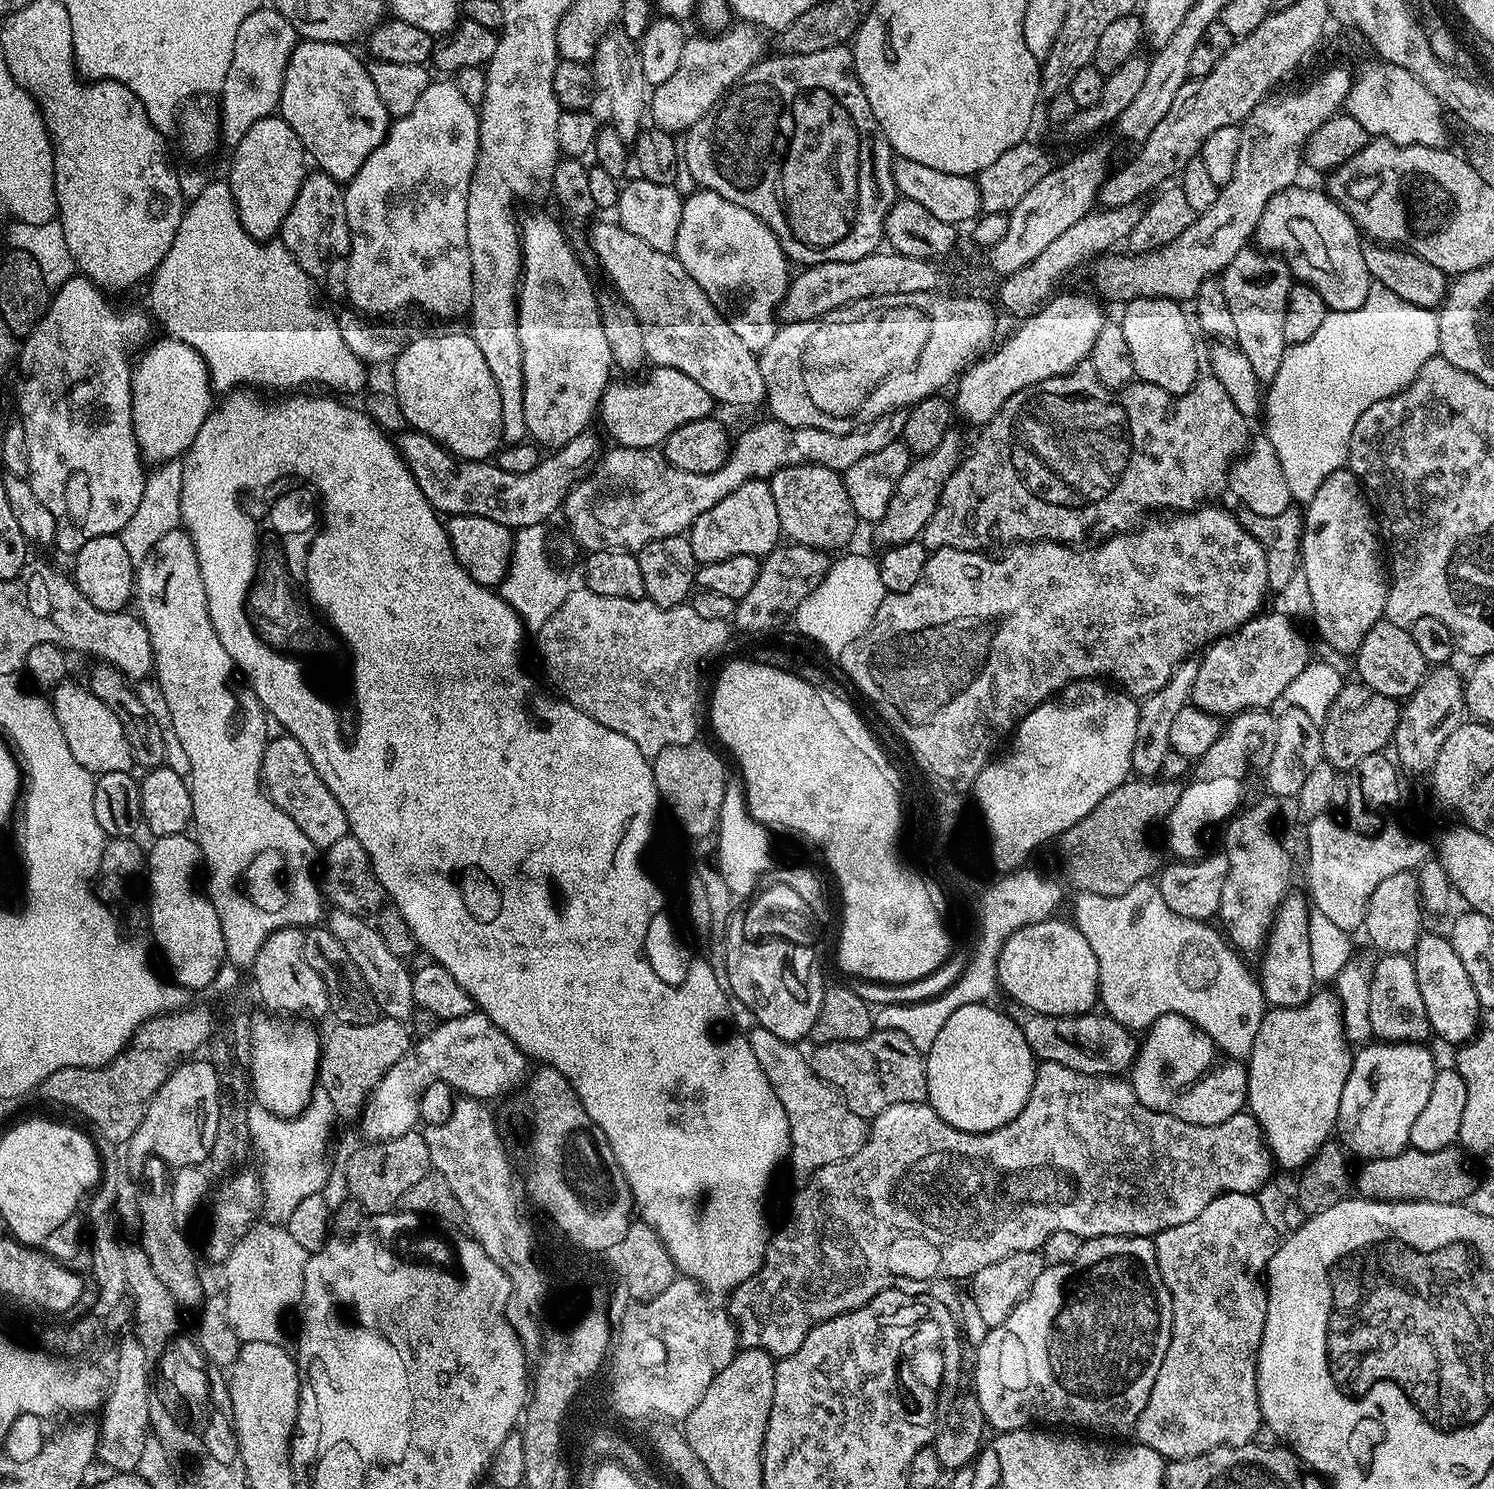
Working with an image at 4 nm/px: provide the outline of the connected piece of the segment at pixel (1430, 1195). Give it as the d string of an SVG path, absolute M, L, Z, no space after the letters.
M1414 1147L1394 1154L1390 1158L1363 1161L1354 1172L1354 1188L1366 1200L1386 1202L1438 1202L1439 1204L1459 1204L1467 1201L1478 1183L1470 1169L1464 1165L1465 1153L1459 1147L1443 1148L1437 1152L1423 1152Z

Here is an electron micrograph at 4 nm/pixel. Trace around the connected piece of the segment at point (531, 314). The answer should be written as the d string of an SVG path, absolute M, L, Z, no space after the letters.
M532 216L523 221L520 224L520 254L522 275L516 321L522 342L526 426L528 436L541 449L555 450L566 446L570 438L578 438L578 434L589 431L591 424L588 423L597 415L600 399L614 376L611 348L603 334L598 292L596 288L592 289L589 269L580 263L577 249L568 245L559 222L548 216Z

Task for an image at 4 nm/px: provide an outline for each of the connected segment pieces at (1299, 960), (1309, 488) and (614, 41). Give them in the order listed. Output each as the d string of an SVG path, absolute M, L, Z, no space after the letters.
M1285 895L1284 901L1276 909L1276 915L1272 917L1272 926L1268 930L1268 938L1259 957L1258 983L1265 1001L1273 1008L1296 1008L1299 1004L1304 1004L1312 996L1317 983L1314 966L1310 966L1310 904L1301 896Z
M1373 283L1370 294L1366 294L1366 302L1362 302L1358 310L1329 311L1328 316L1322 318L1322 326L1318 326L1314 338L1285 347L1282 366L1278 366L1278 374L1274 374L1266 388L1262 421L1268 431L1266 438L1270 446L1274 446L1274 454L1278 454L1278 462L1282 462L1286 486L1290 486L1290 494L1297 505L1310 503L1318 486L1322 486L1330 474L1347 465L1350 434L1354 434L1358 418L1362 418L1374 402L1396 396L1410 386L1418 370L1437 356L1440 351L1439 321L1439 315L1433 309L1414 306L1398 298L1394 290Z
M613 30L606 33L602 42L592 55L590 67L596 87L608 99L608 108L612 111L610 126L622 134L626 141L635 141L642 131L646 120L646 105L650 100L650 85L642 74L642 58L637 41L626 38L623 30Z

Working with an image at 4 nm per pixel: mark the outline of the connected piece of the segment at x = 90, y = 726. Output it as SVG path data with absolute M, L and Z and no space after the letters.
M66 678L50 692L50 703L58 718L58 726L62 726L62 734L66 734L66 746L70 746L70 754L87 772L101 774L108 771L129 771L134 761L130 742L126 738L126 730L122 730L122 722L114 718L114 710L106 706L83 683L75 684L72 678Z

